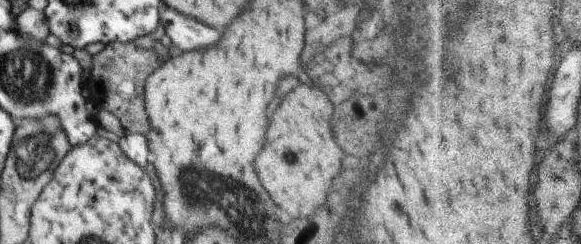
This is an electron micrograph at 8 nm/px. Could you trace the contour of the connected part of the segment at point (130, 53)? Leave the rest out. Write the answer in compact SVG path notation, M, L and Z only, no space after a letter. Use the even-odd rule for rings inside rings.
M108 43L103 51L93 56L92 76L102 82L104 109L119 118L126 133L148 134L149 116L145 111L145 80L162 64L153 50L137 47L132 43Z

